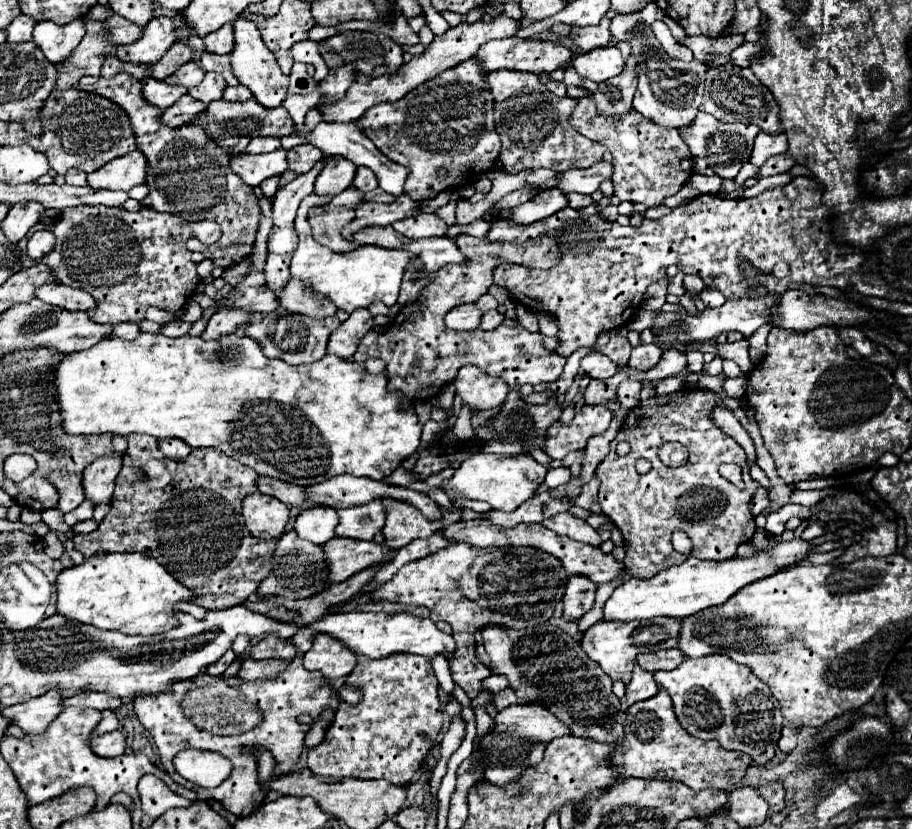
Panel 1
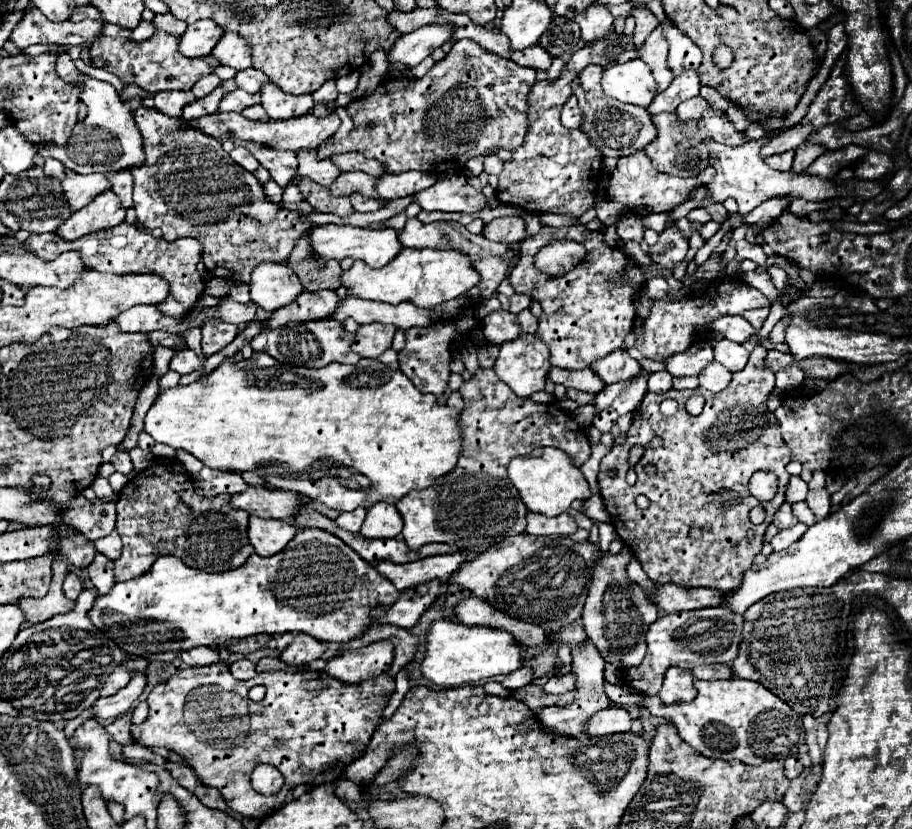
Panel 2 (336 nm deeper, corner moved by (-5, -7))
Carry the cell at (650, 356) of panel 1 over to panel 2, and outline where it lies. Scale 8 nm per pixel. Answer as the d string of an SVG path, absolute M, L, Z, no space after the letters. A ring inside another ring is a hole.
M655 372L649 376L649 390L657 394L665 394L673 388L673 376L669 372Z

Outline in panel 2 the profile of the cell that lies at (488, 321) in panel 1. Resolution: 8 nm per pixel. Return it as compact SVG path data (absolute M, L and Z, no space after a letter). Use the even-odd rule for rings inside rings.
M523 310L519 314L519 322L521 322L521 336L525 336L527 332L529 334L537 332L537 318L531 314L531 310Z

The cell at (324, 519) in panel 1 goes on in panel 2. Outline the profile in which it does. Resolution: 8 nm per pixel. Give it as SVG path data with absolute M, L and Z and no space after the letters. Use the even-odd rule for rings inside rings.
M357 508L357 510L353 510L353 512L341 512L341 514L339 514L339 518L337 518L335 522L337 522L337 526L339 526L339 528L343 528L343 530L347 530L347 532L357 534L357 532L361 530L361 524L363 524L365 516L367 516L367 510Z

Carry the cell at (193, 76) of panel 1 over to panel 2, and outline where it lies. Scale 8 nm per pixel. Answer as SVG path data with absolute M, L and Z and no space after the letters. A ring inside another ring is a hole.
M207 74L207 76L203 76L203 78L191 88L191 92L195 94L195 98L205 98L205 96L211 94L211 90L215 90L219 84L221 84L219 76L215 76L215 74Z

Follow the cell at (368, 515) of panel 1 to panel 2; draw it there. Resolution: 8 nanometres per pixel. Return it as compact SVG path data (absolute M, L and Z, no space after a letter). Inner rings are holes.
M379 502L369 508L367 518L361 528L361 536L365 538L395 538L403 528L403 518L395 504Z

